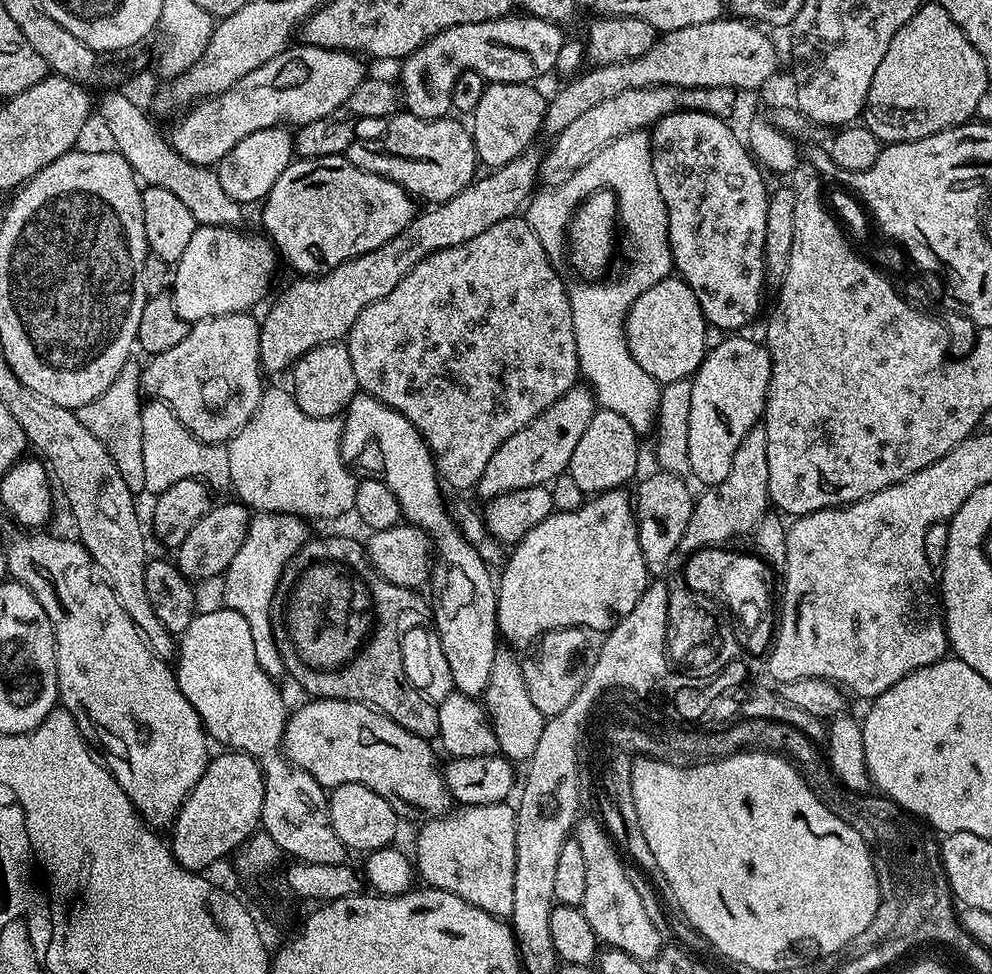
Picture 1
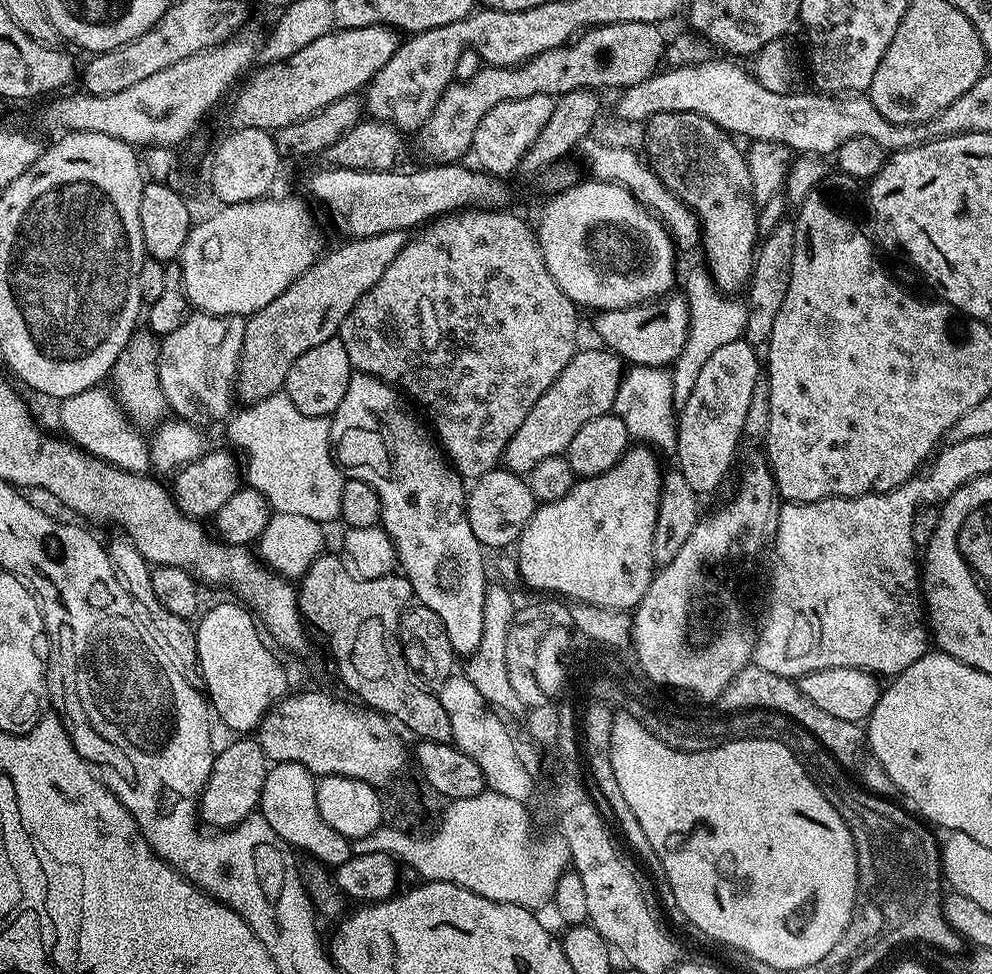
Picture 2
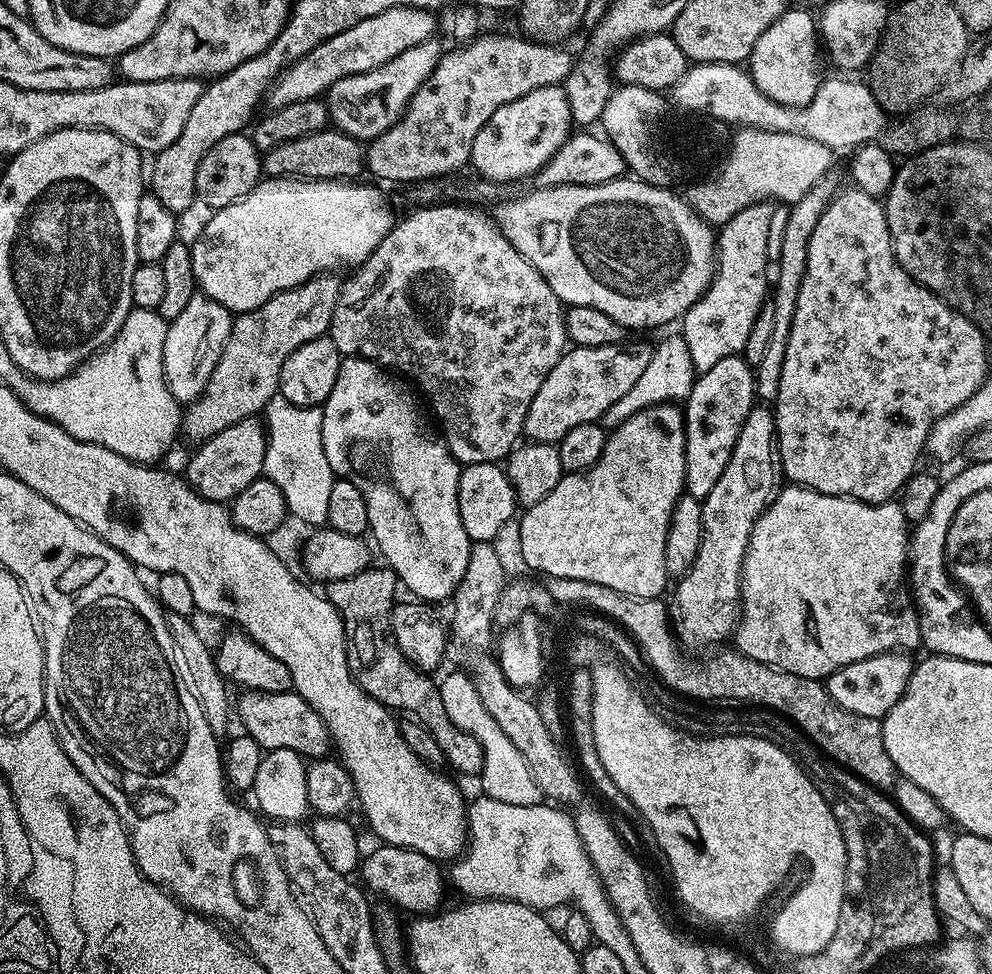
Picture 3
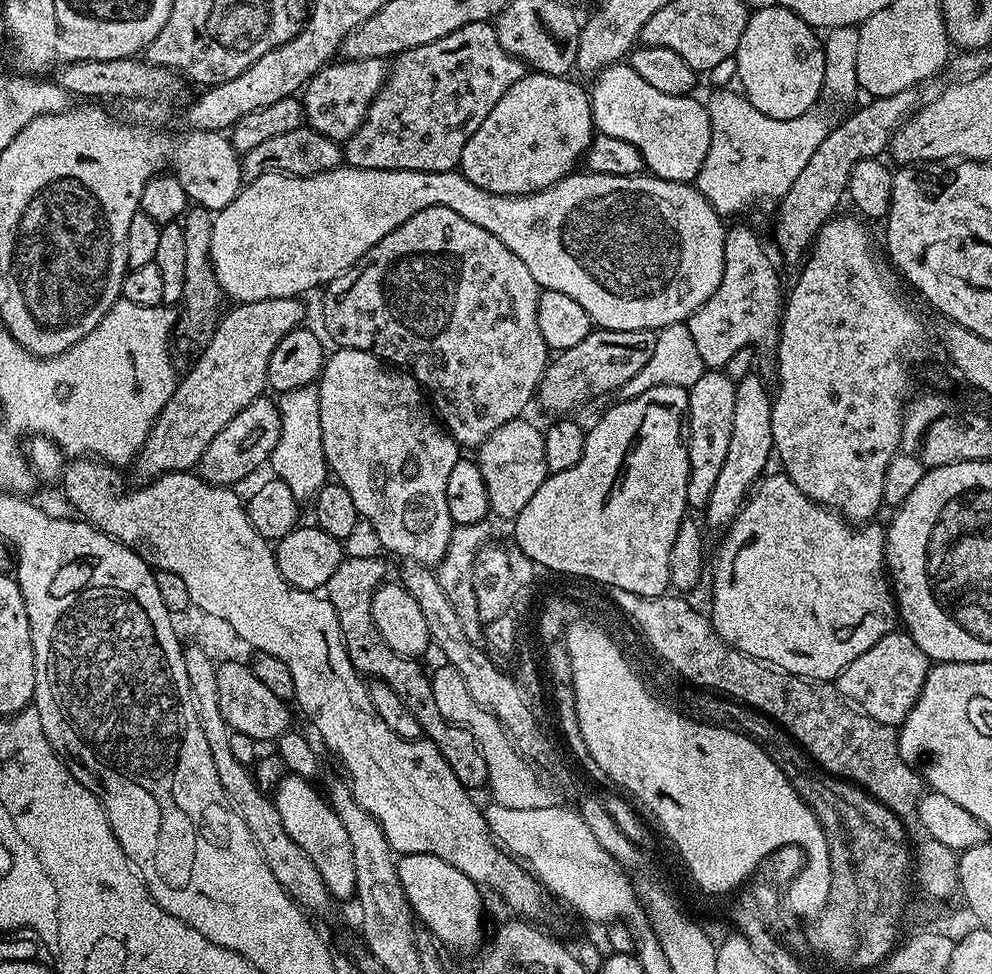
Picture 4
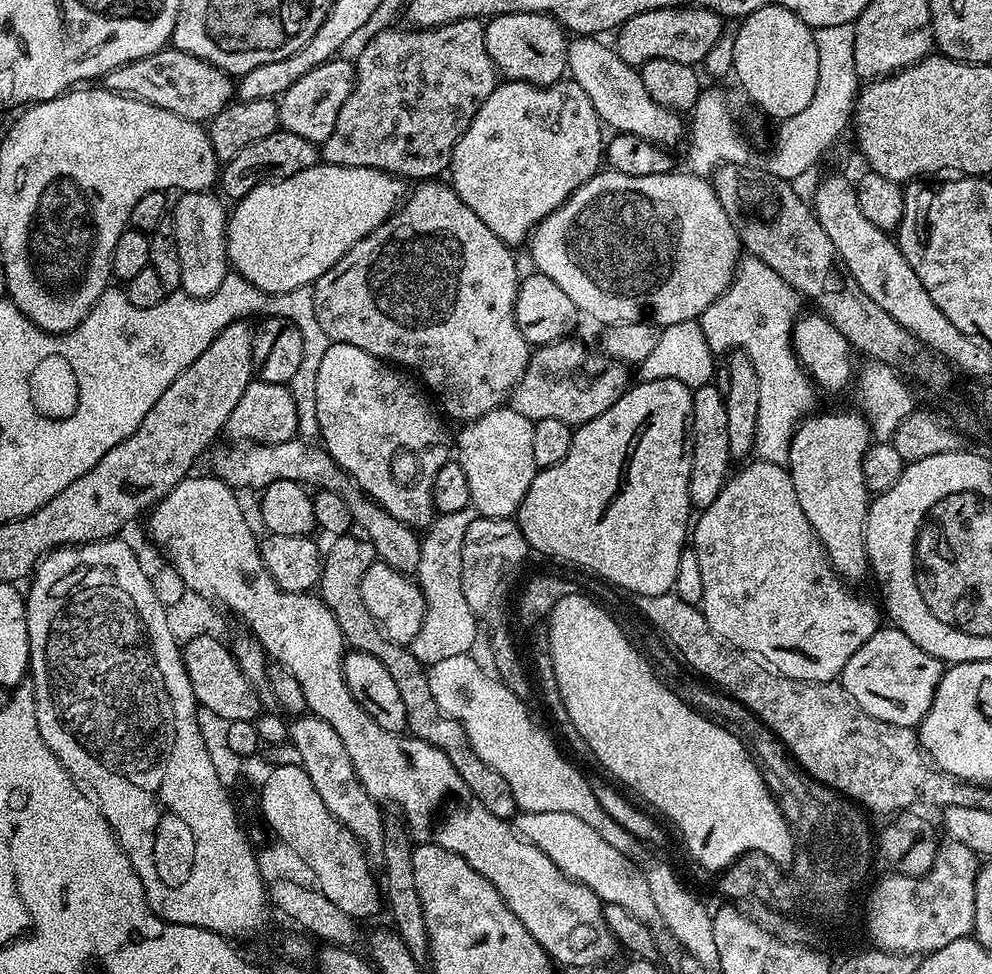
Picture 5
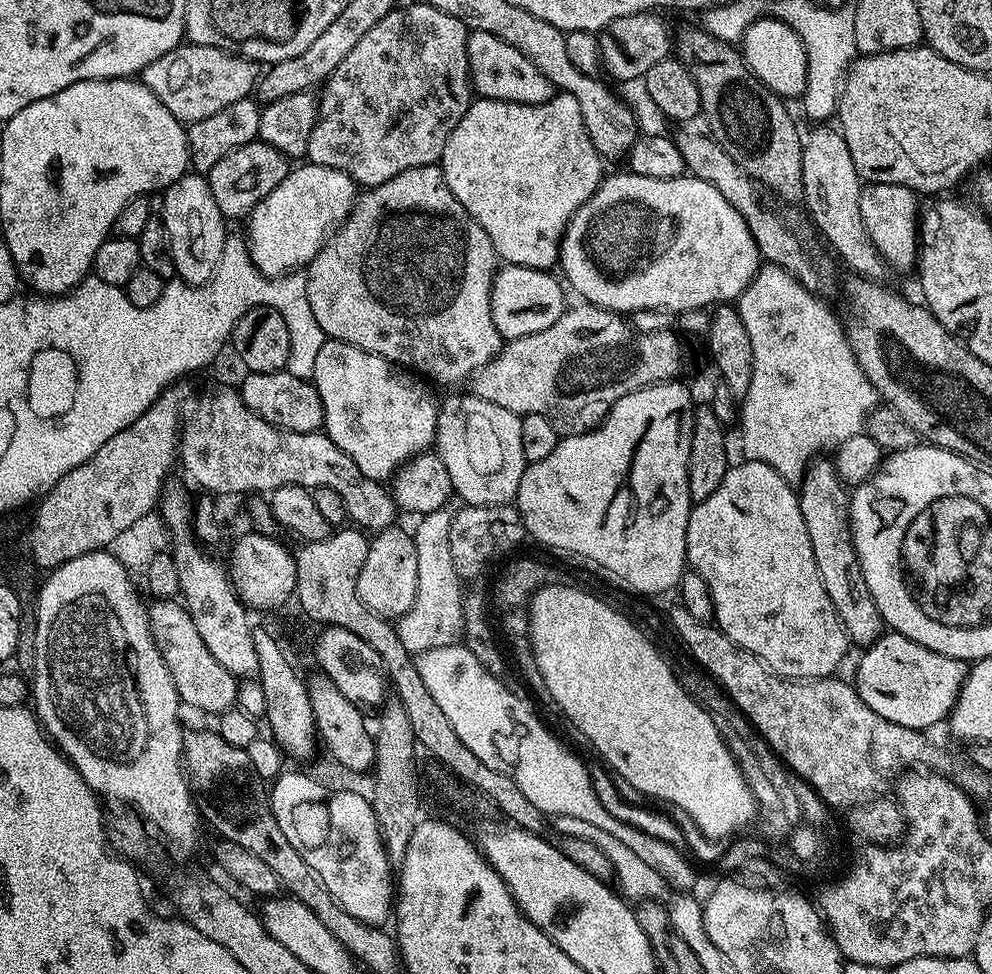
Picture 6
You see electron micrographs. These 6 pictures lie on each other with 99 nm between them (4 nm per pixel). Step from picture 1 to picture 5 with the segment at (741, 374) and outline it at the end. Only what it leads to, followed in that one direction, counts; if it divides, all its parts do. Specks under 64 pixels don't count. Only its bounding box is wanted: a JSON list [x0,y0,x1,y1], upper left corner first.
[688,383,734,510]

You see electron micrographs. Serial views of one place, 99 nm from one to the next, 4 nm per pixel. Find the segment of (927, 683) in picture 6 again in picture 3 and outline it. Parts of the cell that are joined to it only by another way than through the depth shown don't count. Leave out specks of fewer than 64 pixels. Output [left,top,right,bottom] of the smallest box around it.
[826,650,913,720]

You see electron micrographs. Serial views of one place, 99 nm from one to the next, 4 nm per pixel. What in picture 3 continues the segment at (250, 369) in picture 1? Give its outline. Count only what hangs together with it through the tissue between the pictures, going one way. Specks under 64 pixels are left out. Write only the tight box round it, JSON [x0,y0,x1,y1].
[162,294,233,405]

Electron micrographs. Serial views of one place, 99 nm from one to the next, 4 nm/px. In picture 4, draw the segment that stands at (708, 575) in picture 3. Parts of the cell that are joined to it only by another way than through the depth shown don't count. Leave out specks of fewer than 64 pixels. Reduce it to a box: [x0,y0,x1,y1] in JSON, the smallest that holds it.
[706,374,774,529]

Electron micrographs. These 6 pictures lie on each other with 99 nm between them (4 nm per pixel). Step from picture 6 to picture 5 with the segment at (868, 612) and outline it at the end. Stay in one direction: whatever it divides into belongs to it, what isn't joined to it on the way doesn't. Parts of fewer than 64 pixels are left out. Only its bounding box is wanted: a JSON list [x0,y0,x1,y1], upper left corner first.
[786,411,874,586]

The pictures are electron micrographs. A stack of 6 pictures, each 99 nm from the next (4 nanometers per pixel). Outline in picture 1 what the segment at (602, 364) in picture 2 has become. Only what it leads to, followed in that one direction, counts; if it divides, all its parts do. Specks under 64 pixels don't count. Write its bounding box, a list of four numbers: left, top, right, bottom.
[478,386,597,498]

